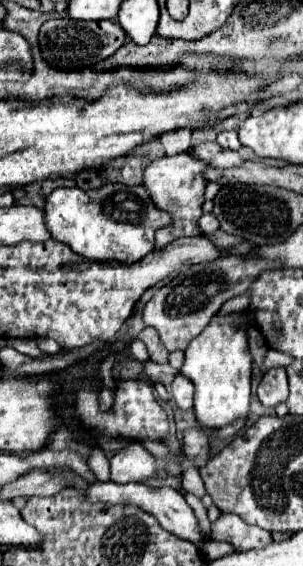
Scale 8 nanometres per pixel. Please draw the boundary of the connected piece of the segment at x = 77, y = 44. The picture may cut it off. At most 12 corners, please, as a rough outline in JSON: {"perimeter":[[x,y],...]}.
{"perimeter":[[51,18],[39,30],[43,60],[77,70],[125,44],[117,22]]}

